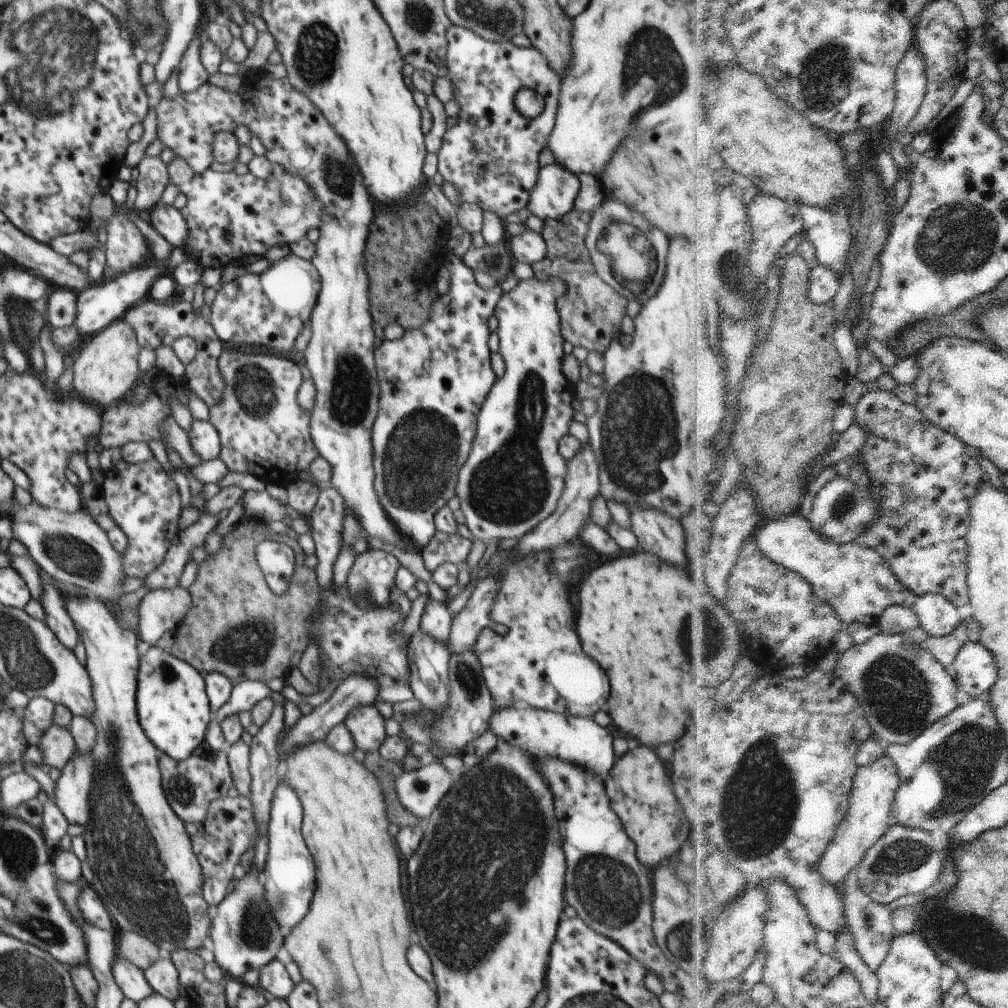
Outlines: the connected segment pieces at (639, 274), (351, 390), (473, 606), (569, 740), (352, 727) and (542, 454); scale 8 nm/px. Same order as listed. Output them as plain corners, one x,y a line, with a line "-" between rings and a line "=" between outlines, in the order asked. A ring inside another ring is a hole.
632,211
631,224
612,222
607,226
601,247
612,261
611,269
613,275
622,280
624,286
630,289
635,296
639,297
638,300
640,302
644,301
644,298
656,296
656,292
658,292
658,288
662,284
662,274
664,274
664,262
667,260
668,248
669,242
666,234
660,232
660,230
656,230
656,228
652,228
648,224
648,220
636,211
-
653,253
658,254
658,270
654,272
652,284
648,284
648,288
646,288
644,280
646,280
646,276
648,275
650,256
=
286,77
281,79
264,78
264,88
260,88
260,90
258,90
258,88
250,88
250,90
252,90
252,92
250,92
250,100
246,100
246,98
244,98
244,92
246,92
246,90
244,90
244,85
241,86
239,91
230,92
224,91
222,88
212,85
210,82
206,82
200,86
200,88
194,90
194,92
180,92
172,99
166,99
164,97
156,107
156,136
161,140
162,144
169,149
172,149
177,156
181,156
186,162
188,162
190,168
192,168
195,174
198,174
203,173
206,169
208,169
211,163
214,161
212,145
215,136
218,133
234,134
236,127
247,127
251,134
256,135
258,140
260,140
260,142
264,145
265,155
268,157
268,160
275,165
280,165
291,175
296,175
297,177
304,179
304,182
309,186
315,195
315,198
321,204
321,221
319,224
320,238
318,238
318,240
315,242
315,255
311,258
311,261
314,263
316,270
318,270
319,275
321,276
321,289
315,307
311,312
311,319
309,320
311,326
311,337
308,341
306,350
303,352
305,356
305,365
311,372
311,379
313,380
317,390
315,403
313,409
311,410
311,423
309,424
310,434
314,446
319,452
319,456
324,457
333,468
330,481
332,481
334,488
343,496
346,510
348,510
348,513
352,513
360,521
361,526
364,527
364,530
366,530
366,532
369,534
370,539
379,538
384,542
394,544
404,551
412,551
413,549
411,547
405,546
405,544
408,542
406,542
404,537
397,532
397,528
386,514
383,506
380,504
375,489
375,468
373,465
373,446
371,443
371,434
374,421
376,420
378,414
381,390
379,380
377,379
377,368
375,365
374,340
376,340
376,335
374,335
374,328
372,327
373,318
369,303
369,276
367,270
365,269
364,258
364,248
366,248
366,238
368,238
368,224
372,222
372,216
374,216
374,206
372,206
370,194
368,194
368,190
366,190
366,186
364,186
364,182
362,182
362,174
358,172
358,166
356,166
356,162
354,162
354,158
352,158
352,154
350,154
350,150
348,150
346,142
342,142
342,138
340,138
337,130
334,127
331,127
331,124
322,114
322,111
313,105
313,102
309,99
307,94
304,94
301,90
294,88
=
490,574
475,586
466,605
452,619
448,639
450,652
457,651
461,653
472,649
484,627
492,628
500,635
508,632
506,626
496,624
494,620
489,618
489,610
498,587
497,577
492,577
=
504,707
492,715
492,732
512,747
526,750
532,755
552,755
563,761
584,767
600,775
603,780
616,762
613,751
612,732
596,724
592,717
577,717
566,713
557,713
537,708
=
374,705
354,707
343,722
352,733
355,746
367,752
376,752
386,738
384,717
=
535,276
530,280
521,280
510,292
502,293
497,302
495,312
499,327
497,334
499,336
499,353
503,356
506,364
506,371
501,378
497,378
492,385
490,392
484,399
480,412
477,416
476,436
473,440
473,445
469,457
465,465
460,469
459,481
456,483
456,494
460,498
461,510
466,519
466,526
470,529
475,539
483,540
486,544
492,538
508,538
522,537
532,528
538,526
542,520
546,520
556,508
558,499
562,494
565,485
565,476
567,471
567,462
562,458
559,451
559,442
563,436
569,434
570,421
573,420
572,400
574,399
573,384
562,372
562,360
565,356
562,346
564,346
565,338
561,333
561,320
557,309
557,298
565,293
566,285
556,276
547,276
546,281
540,280
539,276

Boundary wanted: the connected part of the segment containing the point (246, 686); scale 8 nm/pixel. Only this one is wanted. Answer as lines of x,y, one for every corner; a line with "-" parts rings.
243,680
232,687
228,702
213,715
218,723
230,715
241,711
251,711
262,699
270,697
272,691
265,682
259,680

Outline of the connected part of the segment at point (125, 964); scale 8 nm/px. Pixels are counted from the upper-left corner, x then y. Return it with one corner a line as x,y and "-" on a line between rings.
115,952
111,971
116,984
122,990
126,999
135,1003
148,998
153,993
153,988
146,980
145,974
132,962
123,959

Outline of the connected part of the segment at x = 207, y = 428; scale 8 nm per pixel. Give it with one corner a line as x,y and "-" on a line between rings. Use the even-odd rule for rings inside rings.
193,419
187,431
191,449
201,461
218,459
221,453
221,442
216,427
210,421

